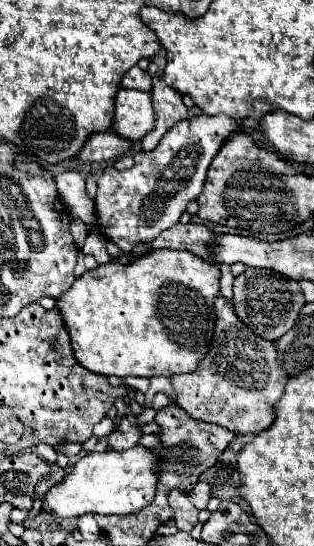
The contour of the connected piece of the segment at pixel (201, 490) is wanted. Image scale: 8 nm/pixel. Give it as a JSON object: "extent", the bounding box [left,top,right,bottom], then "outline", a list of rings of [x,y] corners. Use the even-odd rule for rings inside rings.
{"extent":[188,481,210,509],"outline":[[[198,481],[194,485],[194,489],[188,493],[188,497],[190,497],[190,501],[194,503],[196,509],[206,509],[206,505],[210,501],[210,485],[204,483],[204,481]]]}

